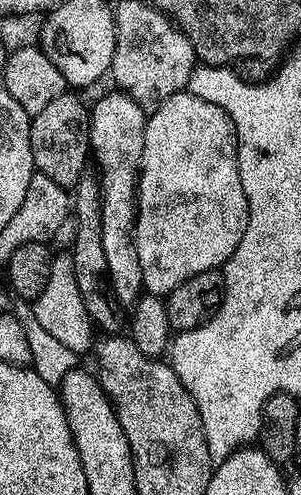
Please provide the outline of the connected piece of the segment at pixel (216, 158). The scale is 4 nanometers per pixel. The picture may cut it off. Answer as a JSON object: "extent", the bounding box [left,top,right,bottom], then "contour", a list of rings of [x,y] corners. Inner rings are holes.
{"extent":[135,89,248,297],"contour":[[[186,89],[178,91],[177,94],[165,101],[161,101],[147,116],[143,165],[139,168],[139,194],[135,212],[135,244],[137,245],[137,261],[141,261],[144,292],[148,295],[166,297],[171,294],[171,291],[177,289],[179,285],[189,281],[189,277],[197,277],[197,273],[222,268],[227,258],[233,253],[233,249],[237,249],[237,245],[247,228],[248,217],[247,198],[239,176],[239,148],[235,137],[235,127],[231,123],[231,118],[227,116],[227,111],[213,105],[213,101],[205,101],[201,97],[192,95]]]}

